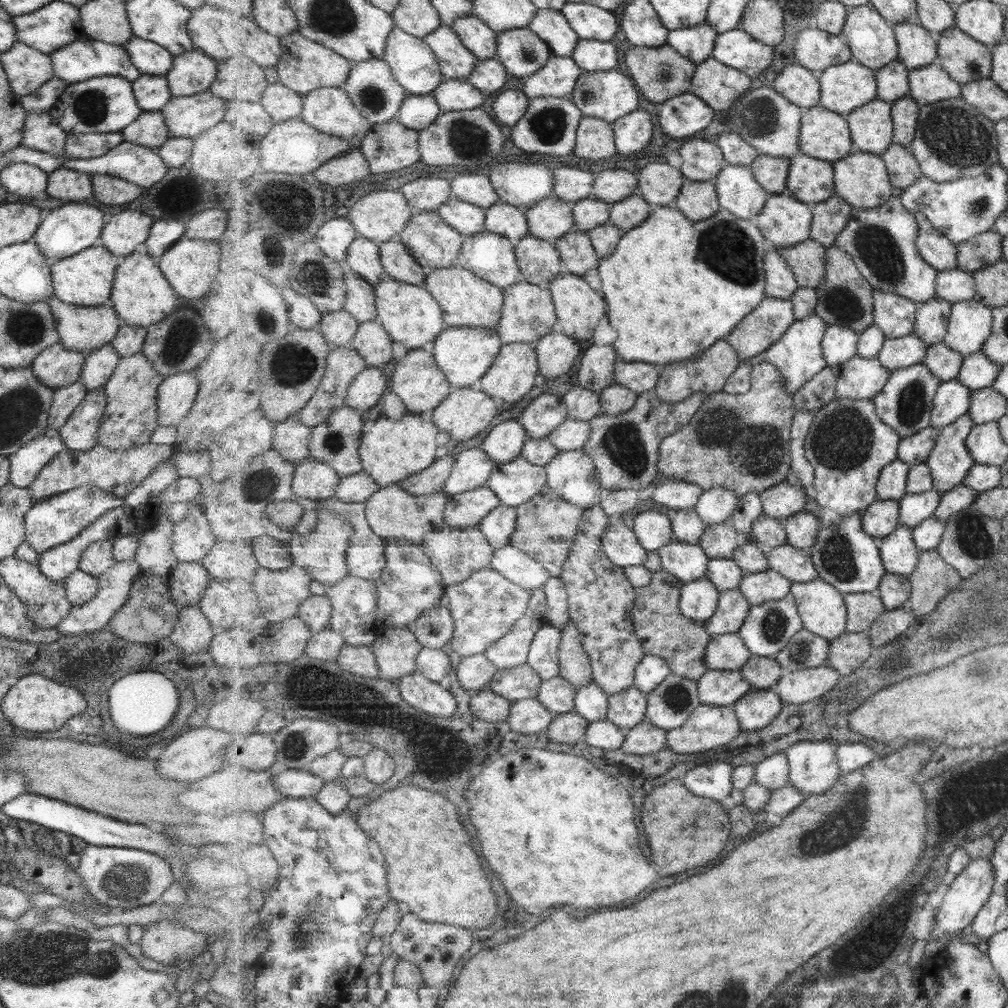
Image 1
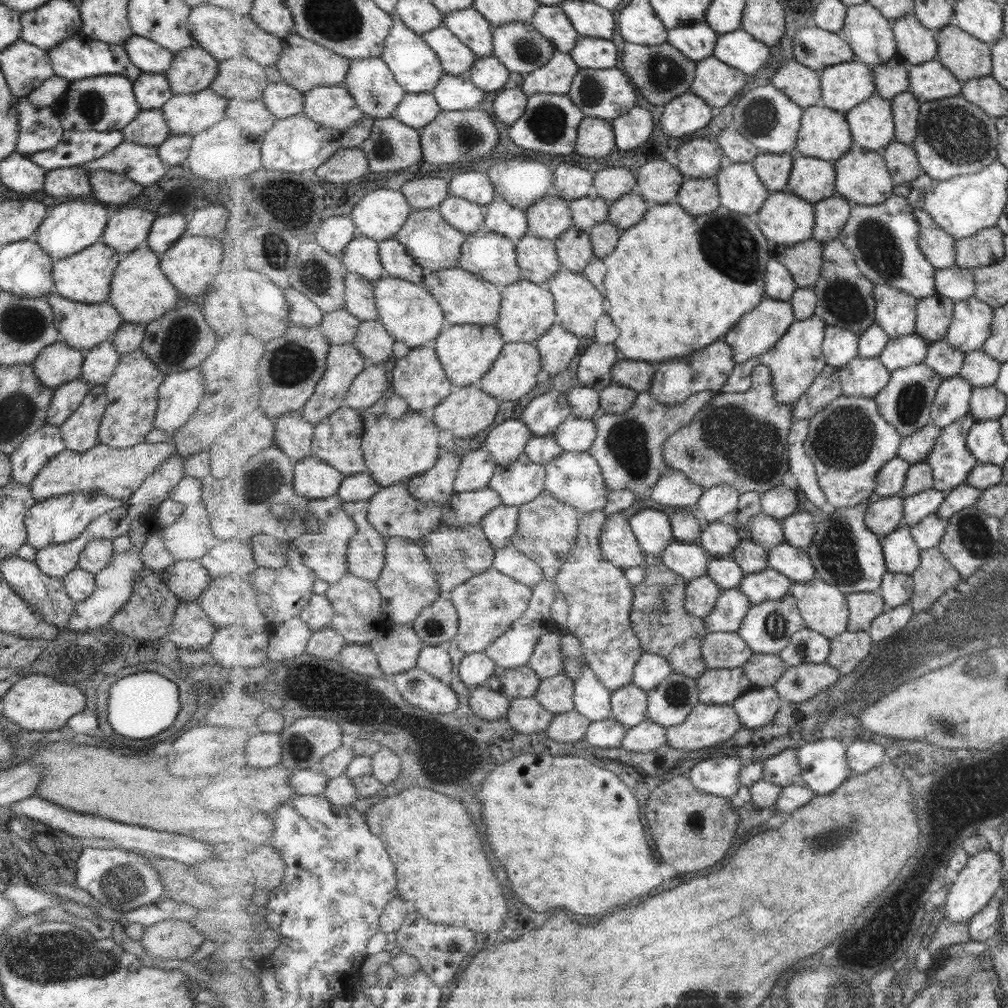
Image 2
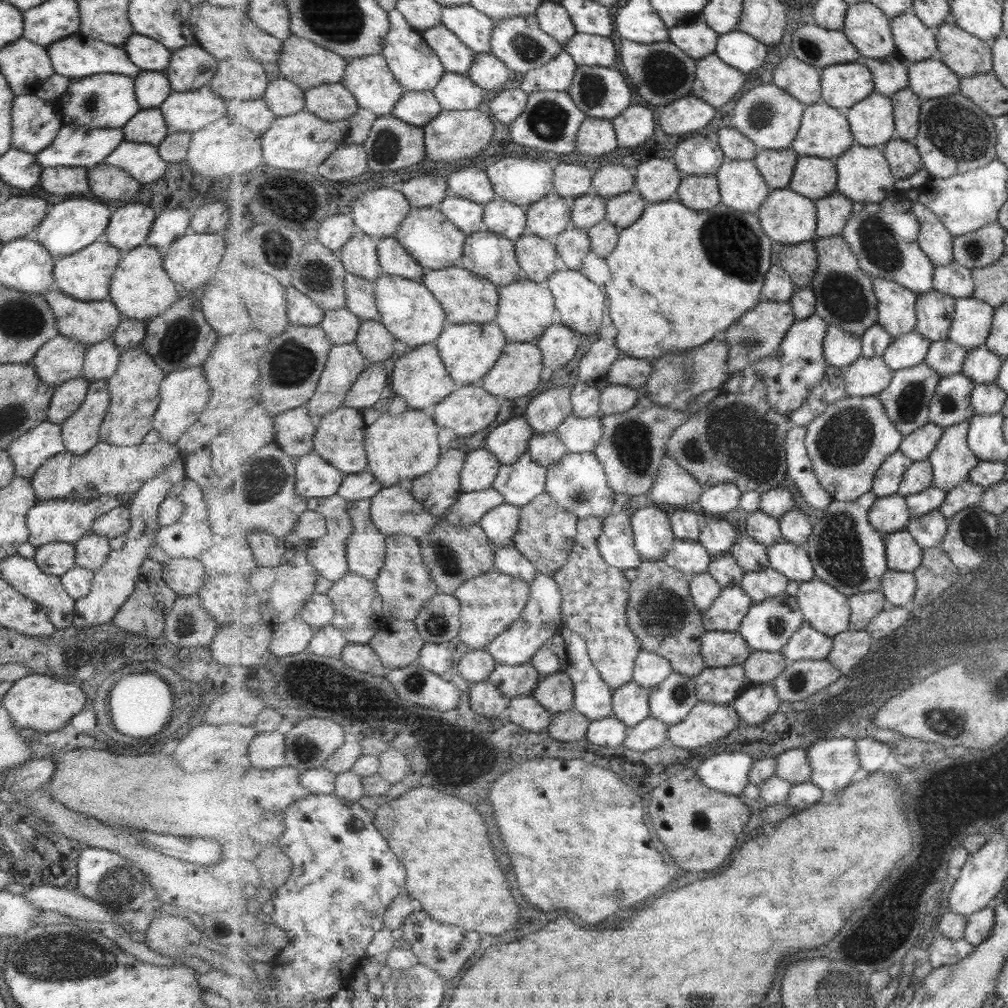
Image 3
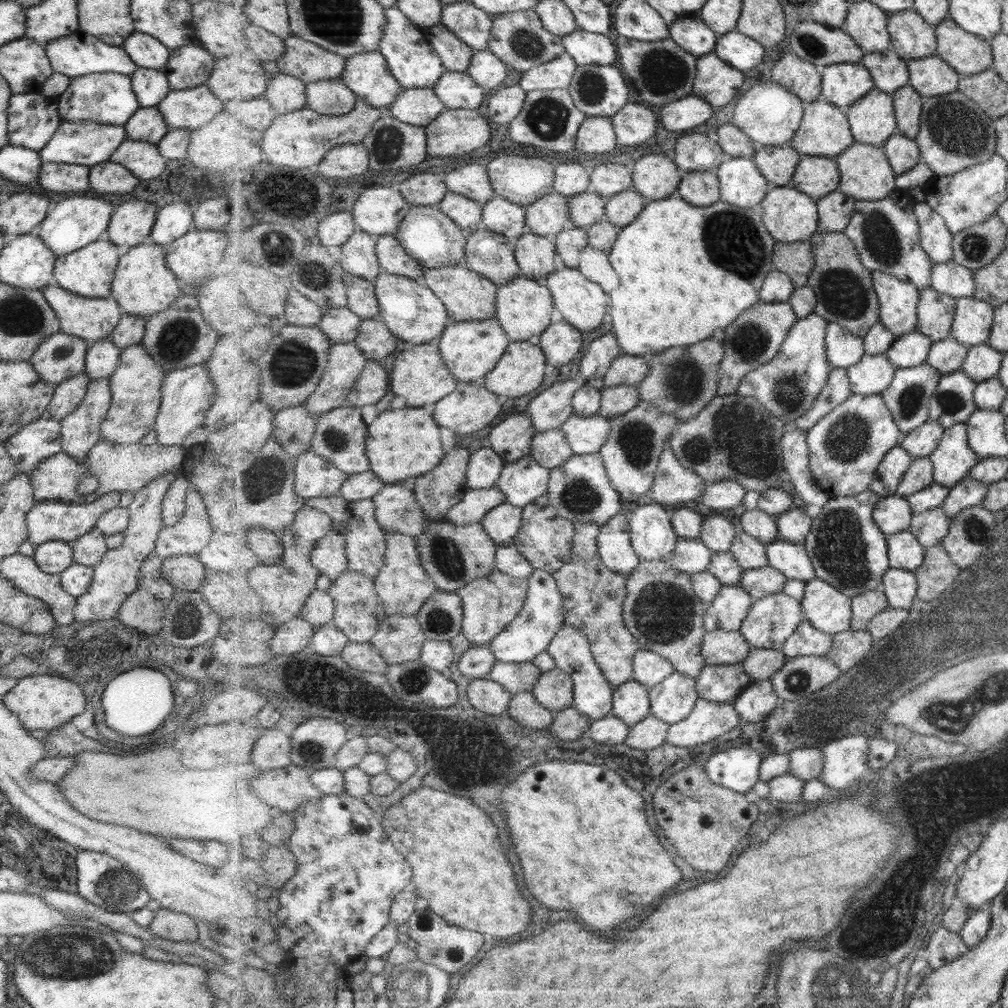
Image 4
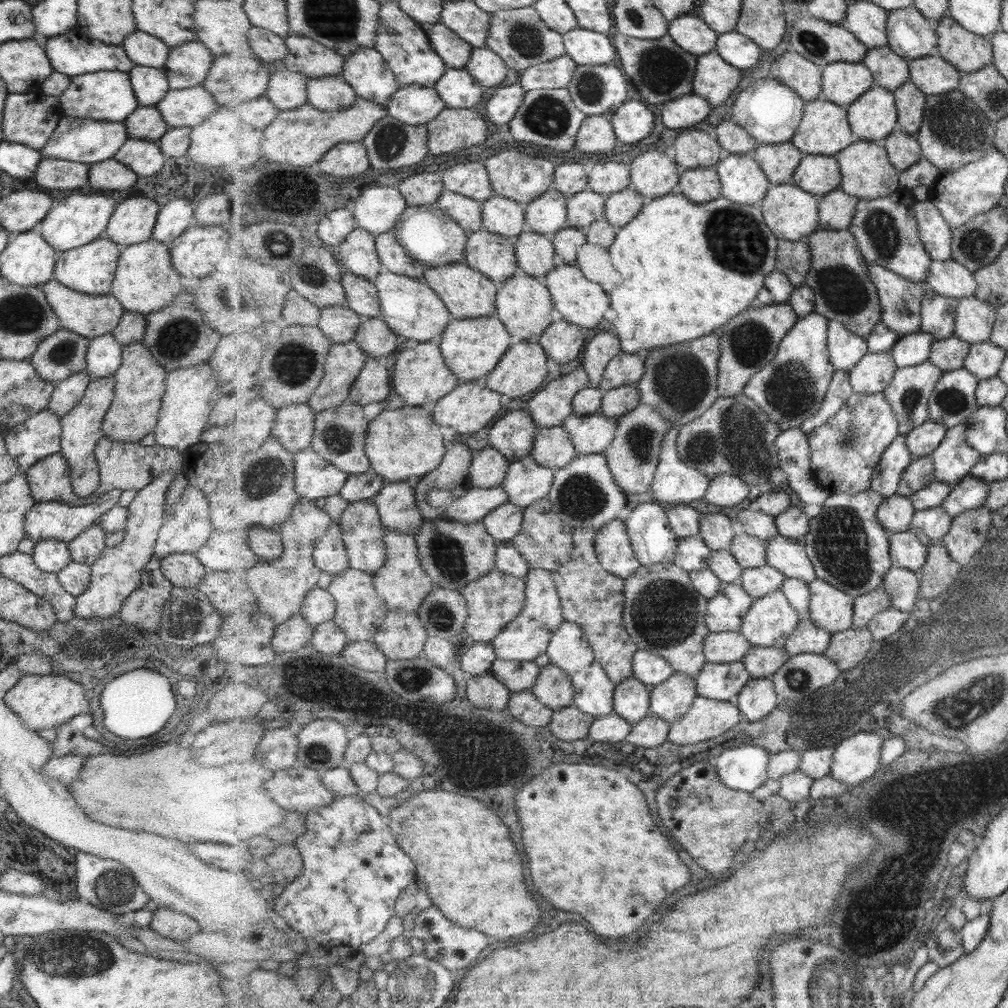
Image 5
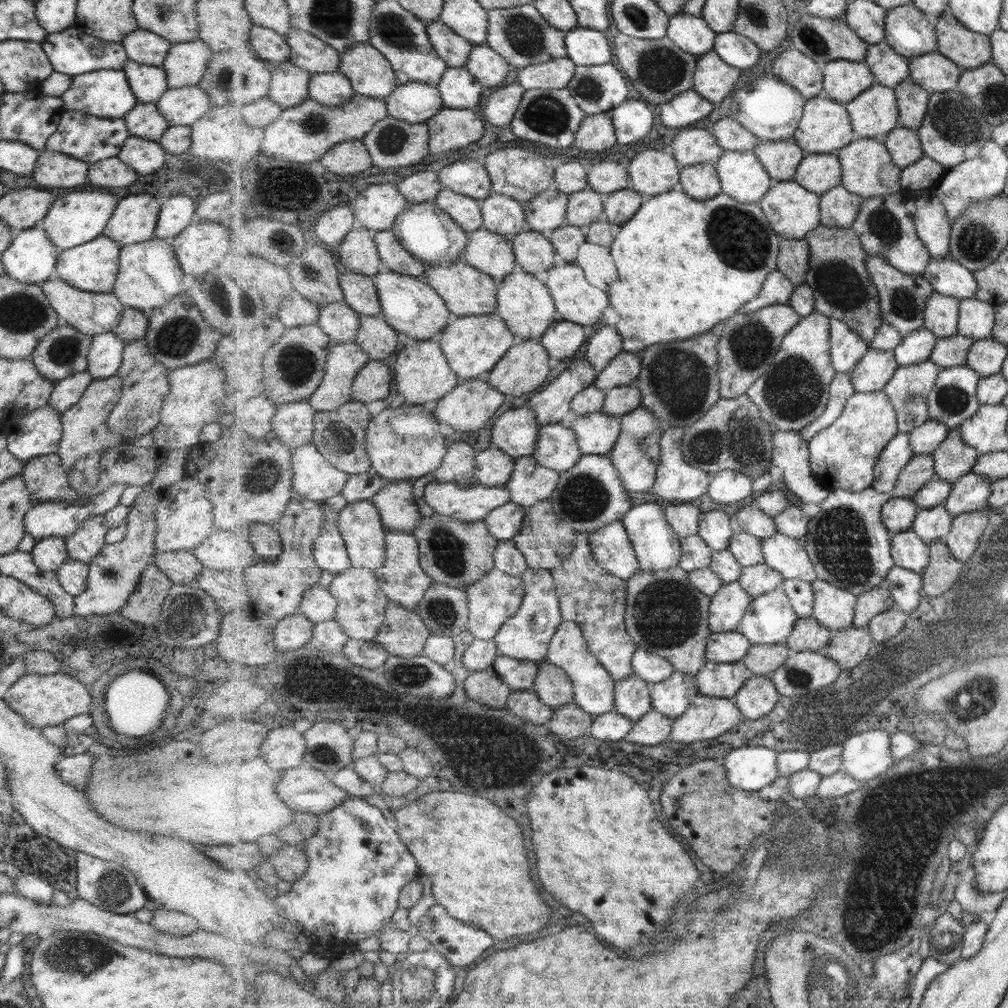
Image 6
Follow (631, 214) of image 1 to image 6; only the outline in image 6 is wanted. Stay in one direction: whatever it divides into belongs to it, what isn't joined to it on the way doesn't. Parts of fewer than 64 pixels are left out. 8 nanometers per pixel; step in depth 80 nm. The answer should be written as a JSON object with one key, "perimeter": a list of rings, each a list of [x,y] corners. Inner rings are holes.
{"perimeter":[[[634,188],[613,192],[604,204],[604,219],[618,228],[639,212],[645,200],[646,197]]]}

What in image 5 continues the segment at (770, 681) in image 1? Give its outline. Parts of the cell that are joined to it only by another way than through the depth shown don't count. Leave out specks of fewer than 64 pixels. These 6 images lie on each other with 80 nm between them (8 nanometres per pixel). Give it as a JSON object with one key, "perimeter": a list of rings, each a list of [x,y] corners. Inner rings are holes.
{"perimeter":[[[752,646],[742,661],[752,678],[771,678],[792,656],[785,648]]]}

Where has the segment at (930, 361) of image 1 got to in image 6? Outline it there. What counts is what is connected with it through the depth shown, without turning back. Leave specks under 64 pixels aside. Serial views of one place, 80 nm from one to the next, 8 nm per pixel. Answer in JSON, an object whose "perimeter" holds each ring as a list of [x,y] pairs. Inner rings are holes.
{"perimeter":[[[961,334],[940,338],[930,360],[938,364],[941,369],[965,365],[973,343],[972,338]]]}

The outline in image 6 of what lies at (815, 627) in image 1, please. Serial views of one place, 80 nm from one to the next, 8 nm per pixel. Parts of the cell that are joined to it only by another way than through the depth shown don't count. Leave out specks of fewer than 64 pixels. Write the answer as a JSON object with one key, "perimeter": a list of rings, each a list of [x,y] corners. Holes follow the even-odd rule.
{"perimeter":[[[819,578],[812,585],[815,591],[812,617],[834,633],[853,627],[858,595]]]}

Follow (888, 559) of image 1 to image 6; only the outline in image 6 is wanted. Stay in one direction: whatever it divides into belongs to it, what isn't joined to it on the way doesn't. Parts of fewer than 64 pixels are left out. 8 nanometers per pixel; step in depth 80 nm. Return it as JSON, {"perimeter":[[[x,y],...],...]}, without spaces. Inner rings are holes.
{"perimeter":[[[915,531],[891,532],[892,552],[897,566],[923,574],[930,563],[930,545]]]}

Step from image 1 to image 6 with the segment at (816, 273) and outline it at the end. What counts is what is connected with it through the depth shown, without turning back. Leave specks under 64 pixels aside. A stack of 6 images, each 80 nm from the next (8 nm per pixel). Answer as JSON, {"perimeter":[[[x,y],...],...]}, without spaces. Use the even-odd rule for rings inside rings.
{"perimeter":[[[783,239],[778,254],[778,269],[796,286],[806,282],[810,270],[810,244],[803,240]]]}

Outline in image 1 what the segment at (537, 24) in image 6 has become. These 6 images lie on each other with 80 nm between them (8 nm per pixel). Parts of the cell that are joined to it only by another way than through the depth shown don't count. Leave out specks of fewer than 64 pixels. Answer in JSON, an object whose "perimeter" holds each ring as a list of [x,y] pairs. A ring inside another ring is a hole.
{"perimeter":[[[530,27],[498,33],[498,58],[505,68],[518,78],[534,75],[553,55],[542,37]]]}

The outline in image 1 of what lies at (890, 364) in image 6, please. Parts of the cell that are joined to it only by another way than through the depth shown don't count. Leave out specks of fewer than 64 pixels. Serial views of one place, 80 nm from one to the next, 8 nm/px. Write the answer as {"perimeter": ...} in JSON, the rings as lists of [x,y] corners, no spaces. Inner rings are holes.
{"perimeter":[[[859,355],[836,370],[839,398],[871,401],[883,391],[892,373],[878,357],[866,359]]]}

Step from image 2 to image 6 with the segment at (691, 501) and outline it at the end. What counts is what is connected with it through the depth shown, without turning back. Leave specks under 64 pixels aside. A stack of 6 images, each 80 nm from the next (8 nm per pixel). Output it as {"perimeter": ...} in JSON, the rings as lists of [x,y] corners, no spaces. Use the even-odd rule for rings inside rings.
{"perimeter":[[[666,426],[662,436],[662,459],[657,480],[652,488],[655,496],[665,500],[689,502],[708,494],[713,475],[687,463],[683,455],[683,427]]]}

